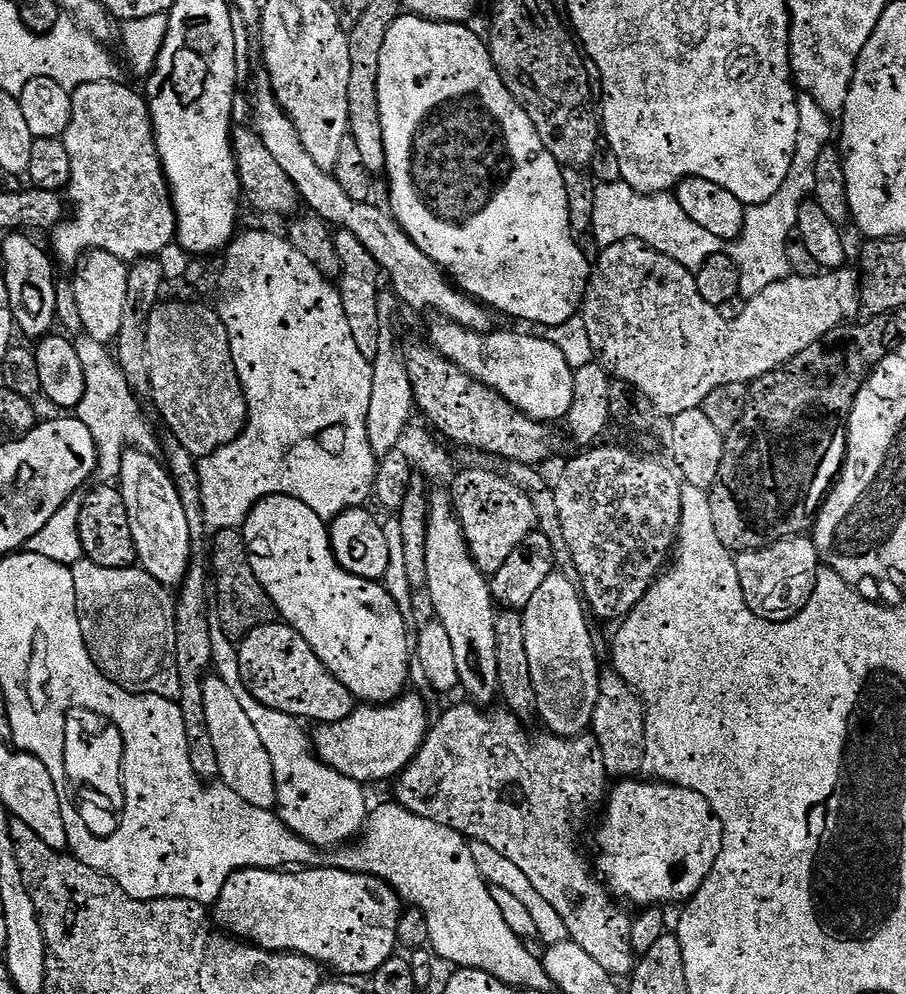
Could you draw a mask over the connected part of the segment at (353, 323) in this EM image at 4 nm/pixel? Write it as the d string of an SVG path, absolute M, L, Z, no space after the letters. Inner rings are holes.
M343 230L337 231L334 236L338 250L340 274L338 287L342 298L342 310L346 310L346 322L350 326L350 334L354 334L354 343L358 350L362 350L362 358L371 360L378 355L378 338L382 326L378 326L378 298L382 291L382 273L374 254L362 246L354 234Z

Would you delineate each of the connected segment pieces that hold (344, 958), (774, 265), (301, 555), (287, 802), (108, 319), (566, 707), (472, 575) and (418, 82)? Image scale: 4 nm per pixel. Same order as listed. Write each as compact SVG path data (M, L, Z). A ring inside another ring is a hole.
M242 868L230 874L214 905L214 920L227 935L251 942L267 952L297 952L318 961L325 969L341 972L341 977L371 977L397 951L398 922L402 901L396 890L377 876L347 872L341 868L273 870Z
M797 95L798 102L798 146L794 146L794 162L790 162L790 174L786 182L770 198L761 204L752 204L744 213L744 228L735 240L715 237L692 222L686 210L678 206L672 192L635 192L630 185L597 183L594 194L594 222L590 231L601 249L614 246L620 240L641 240L648 247L674 258L679 265L695 272L706 258L714 254L726 254L740 271L740 296L751 298L762 294L766 286L787 280L790 275L786 246L793 239L798 222L798 210L809 203L814 190L814 174L818 166L818 154L826 150L834 140L833 117L812 96Z
M268 496L264 500L259 500L254 506L254 510L246 518L242 531L250 558L250 566L258 578L258 582L262 582L266 594L270 594L270 598L274 602L277 613L282 617L283 623L288 624L298 634L302 634L302 638L306 638L306 642L314 650L314 654L318 654L318 658L328 667L330 674L334 674L334 678L338 678L338 682L342 682L342 686L346 686L350 695L365 704L391 704L405 695L410 684L410 632L408 636L408 624L404 621L404 612L396 605L395 598L383 588L385 587L383 583L358 578L347 572L338 563L336 555L332 552L332 538L326 521L318 518L318 514L314 514L314 510L310 510L310 506L306 506L306 502L298 502L298 498Z
M213 623L212 626L212 668L215 675L220 676L222 682L226 682L226 686L230 686L230 691L238 697L238 702L242 710L246 710L262 746L266 746L266 754L270 754L276 783L275 811L281 822L315 848L331 850L357 839L368 823L370 811L370 803L364 797L365 785L346 778L338 770L322 763L314 751L313 737L304 733L305 725L297 717L274 710L258 702L258 698L250 694L240 673L237 645L233 637L226 635L218 623Z
M87 252L81 260L76 261L74 271L70 276L74 290L74 302L78 302L78 314L82 317L84 332L106 345L111 345L116 335L122 330L122 314L126 311L126 278L129 265L123 260L114 258L114 254L105 252Z
M560 571L546 578L540 589L522 610L526 626L526 654L529 655L530 674L534 681L536 711L547 731L556 736L583 736L592 725L594 707L598 702L598 682L602 666L591 638L592 628L586 620L586 610L580 590L573 586Z
M447 491L431 493L428 501L428 533L426 534L426 596L435 612L435 619L450 634L454 659L458 665L460 688L467 699L477 706L488 706L497 699L498 642L494 622L498 611L492 599L489 577L474 562L468 549L468 540L452 506Z
M401 14L386 33L386 43L382 46L382 62L378 62L378 106L382 114L382 136L386 142L386 166L388 176L388 200L390 211L402 230L422 254L426 254L454 281L460 291L469 298L501 312L504 316L513 316L516 320L525 320L528 324L540 324L544 328L562 326L569 318L581 311L584 295L588 289L588 277L592 275L593 265L578 250L576 236L570 226L570 210L566 206L566 186L564 168L542 146L534 122L522 110L522 106L506 90L492 56L488 53L487 43L480 40L468 29L467 23L441 24L426 20L422 16Z

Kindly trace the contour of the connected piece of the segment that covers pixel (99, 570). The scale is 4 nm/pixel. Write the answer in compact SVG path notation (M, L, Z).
M88 559L77 560L71 565L74 578L74 594L76 595L76 609L78 610L78 622L82 626L82 638L86 642L86 650L90 658L98 666L98 670L112 680L118 686L122 686L125 692L145 692L146 694L158 694L158 698L179 701L180 675L178 674L178 662L176 661L176 602L170 588L145 572L140 566L130 568L103 568Z

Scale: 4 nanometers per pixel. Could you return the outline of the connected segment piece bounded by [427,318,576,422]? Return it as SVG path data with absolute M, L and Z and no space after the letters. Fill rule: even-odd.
M436 318L428 328L428 336L431 347L441 352L450 362L457 364L466 375L472 377L475 383L493 388L502 398L509 400L517 410L526 413L530 418L556 422L552 420L563 421L567 417L570 406L574 402L576 373L570 362L566 362L562 350L558 350L554 342L545 340L543 335L527 336L524 332L499 332L499 330L475 332L462 324L457 324L455 320Z

